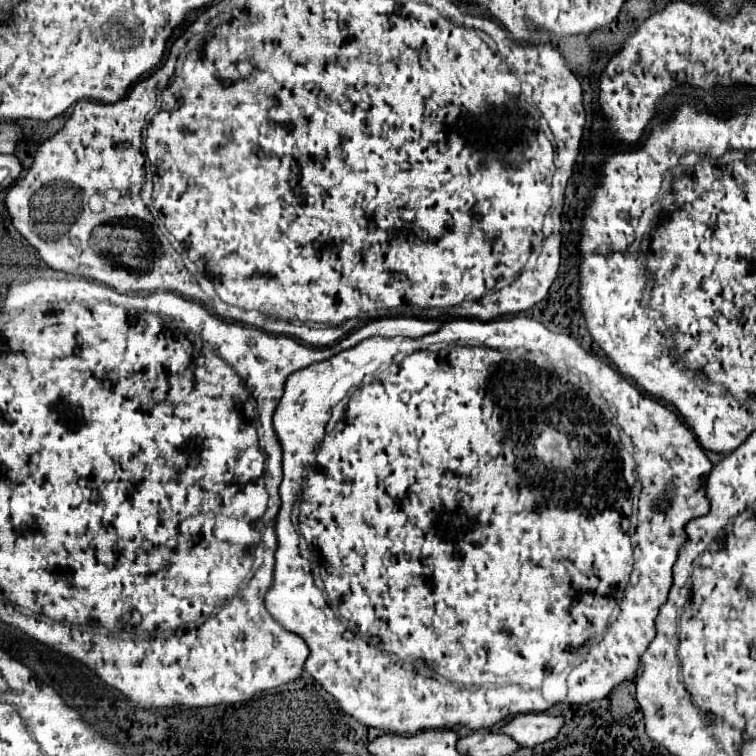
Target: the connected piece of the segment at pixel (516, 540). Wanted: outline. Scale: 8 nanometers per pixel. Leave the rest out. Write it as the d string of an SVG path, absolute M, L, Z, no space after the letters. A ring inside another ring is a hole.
M527 311L518 312L512 316L500 316L489 321L478 320L478 318L456 318L447 321L438 332L418 340L368 338L358 346L344 350L334 358L328 358L326 362L298 370L286 380L284 396L274 414L274 430L284 450L284 482L280 486L282 506L276 518L276 536L278 536L276 568L274 568L274 582L266 594L266 608L286 630L296 632L310 646L306 672L312 674L312 678L318 680L322 688L340 702L342 710L352 714L358 722L366 726L374 726L392 734L418 734L430 728L434 730L452 728L456 724L478 730L478 728L494 726L496 722L502 722L510 714L514 716L514 714L526 714L526 712L544 712L557 703L588 704L592 700L606 698L620 682L634 678L634 674L638 672L640 654L654 640L654 634L656 634L654 620L658 616L660 606L666 602L672 586L672 566L678 558L680 546L686 540L684 526L692 518L706 514L710 508L710 504L706 502L706 478L712 470L712 462L696 442L696 436L692 434L692 430L686 428L678 420L678 416L672 410L668 410L662 402L654 400L652 396L648 398L642 390L638 392L636 386L632 386L618 370L614 370L610 364L601 360L601 356L591 352L591 349L586 350L578 340L570 336L550 332L540 322L527 317ZM470 338L476 338L486 348L476 346L468 350L466 346L462 346L462 342ZM554 358L558 360L564 358L564 364L560 364ZM560 392L562 392L562 398L558 398L558 404L546 406L548 396L560 394ZM346 396L350 396L350 404L344 420L340 422L342 430L332 430L330 444L326 444L322 440L322 430L326 430L326 424L332 416L332 408ZM622 432L632 440L632 446L634 446L632 456L634 456L636 472L640 472L638 474L640 484L644 482L642 474L646 474L646 478L650 480L650 494L646 494L646 486L640 490L634 544L632 544L632 530L630 530L632 526L628 522L632 514L628 510L628 504L632 506L632 498L630 498L630 490L624 488L626 484L624 462L630 452L622 452ZM318 442L322 442L320 452L316 456L314 470L306 474L306 482L304 482L306 488L302 490L302 474L304 474L304 468L310 466L310 462L314 462L314 450L318 450ZM298 494L300 494L300 538L291 519L294 505L298 502ZM300 542L306 544L306 558L302 558L300 554ZM314 576L320 578L322 590L314 584ZM336 614L350 628L346 628L336 618ZM386 650L394 654L394 662L390 660L390 654Z

